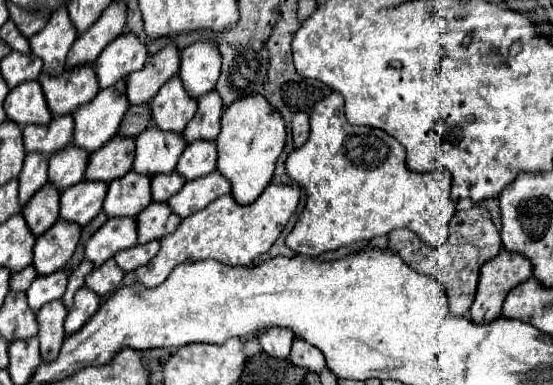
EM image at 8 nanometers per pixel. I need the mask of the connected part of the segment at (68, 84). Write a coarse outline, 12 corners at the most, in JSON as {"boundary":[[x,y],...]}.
{"boundary":[[90,64],[40,76],[52,116],[72,114],[98,94]]}

